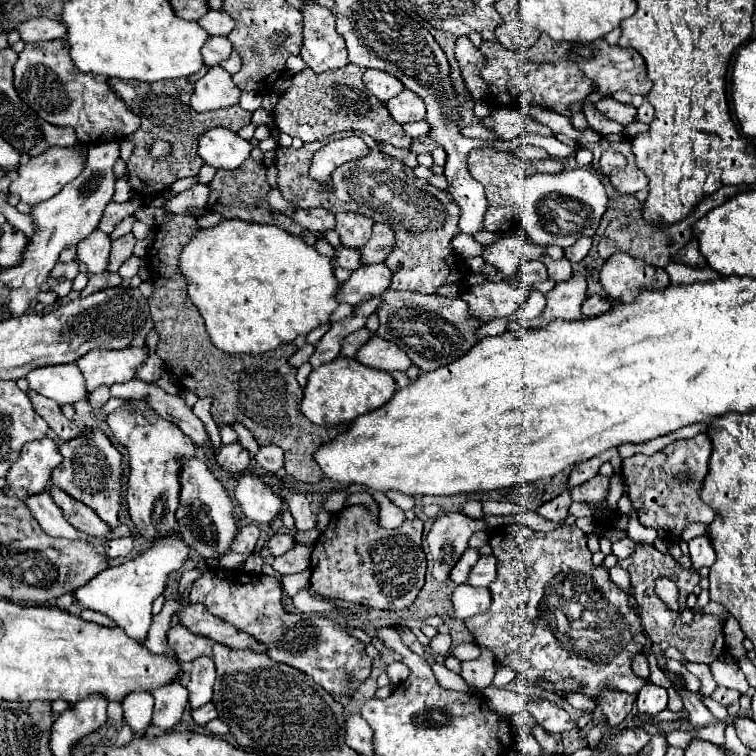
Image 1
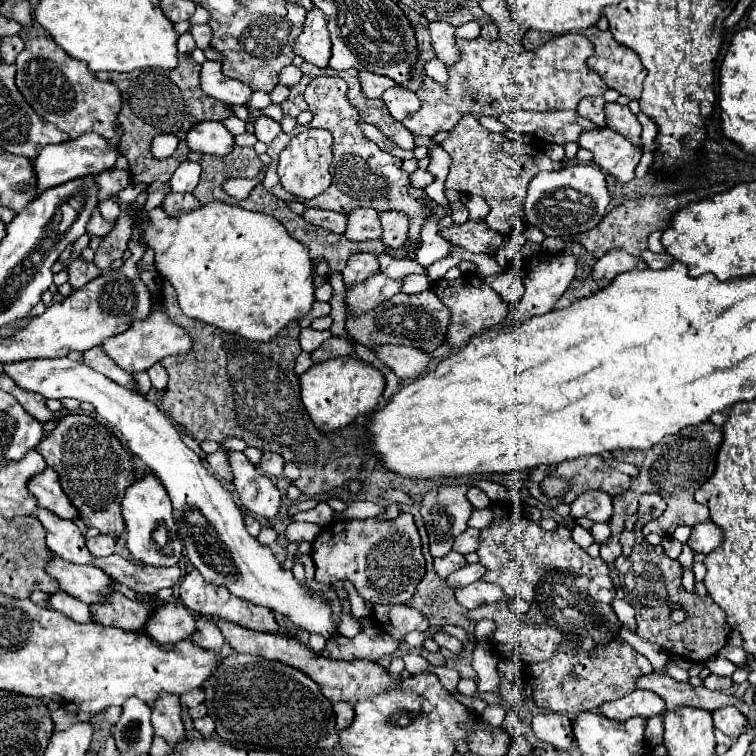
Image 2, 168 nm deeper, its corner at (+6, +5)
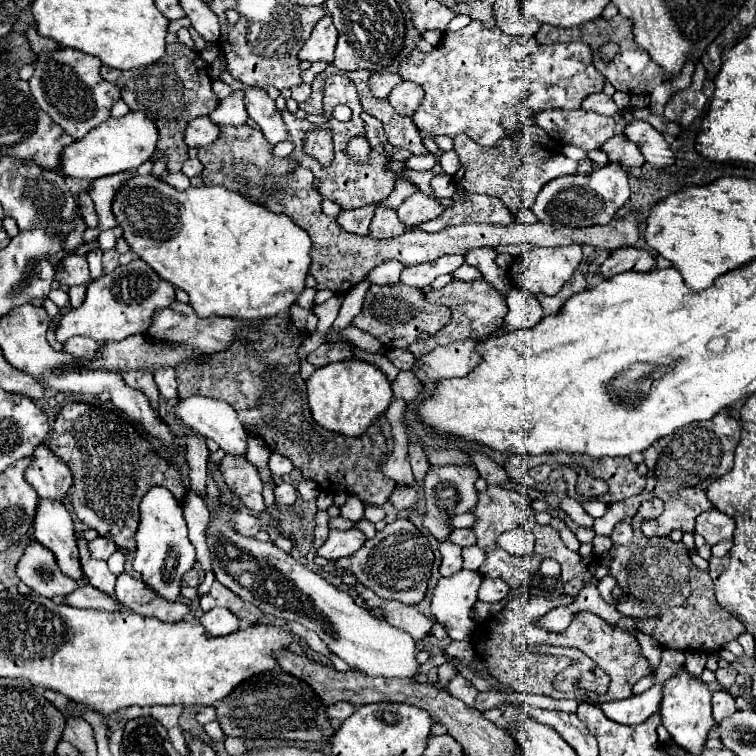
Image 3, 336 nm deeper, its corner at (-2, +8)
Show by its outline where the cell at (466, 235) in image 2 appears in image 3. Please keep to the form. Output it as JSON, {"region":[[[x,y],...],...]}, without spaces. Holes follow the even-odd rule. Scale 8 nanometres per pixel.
{"region":[[[462,188],[454,194],[454,206],[444,210],[436,220],[430,220],[428,224],[422,224],[420,228],[424,232],[440,232],[448,226],[458,224],[512,224],[514,216],[512,212],[494,196],[486,194],[472,194],[464,192]]]}

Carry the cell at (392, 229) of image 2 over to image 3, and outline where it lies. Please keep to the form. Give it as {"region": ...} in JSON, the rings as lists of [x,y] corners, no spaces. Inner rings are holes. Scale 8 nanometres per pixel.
{"region":[[[416,192],[410,198],[406,198],[396,212],[406,230],[416,230],[420,224],[438,218],[444,212],[444,208],[434,198]]]}

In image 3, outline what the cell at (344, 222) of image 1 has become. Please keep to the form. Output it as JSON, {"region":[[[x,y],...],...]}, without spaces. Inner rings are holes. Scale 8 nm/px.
{"region":[[[376,208],[374,218],[370,222],[370,230],[368,230],[370,238],[394,238],[402,232],[404,232],[404,226],[400,224],[392,208]]]}

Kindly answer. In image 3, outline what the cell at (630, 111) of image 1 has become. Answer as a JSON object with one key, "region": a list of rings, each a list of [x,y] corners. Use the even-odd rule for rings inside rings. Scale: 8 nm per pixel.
{"region":[[[644,120],[630,122],[624,128],[624,134],[628,140],[632,140],[640,148],[640,152],[644,154],[648,164],[652,164],[656,168],[674,164],[674,154],[670,152],[670,146],[668,146],[664,134],[660,134],[652,124],[648,124]]]}

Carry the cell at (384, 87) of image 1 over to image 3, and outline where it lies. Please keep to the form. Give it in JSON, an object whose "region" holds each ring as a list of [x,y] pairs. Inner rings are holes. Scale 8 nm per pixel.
{"region":[[[372,72],[370,76],[370,90],[376,98],[388,98],[390,90],[400,84],[402,78],[398,74],[388,74],[388,72]]]}

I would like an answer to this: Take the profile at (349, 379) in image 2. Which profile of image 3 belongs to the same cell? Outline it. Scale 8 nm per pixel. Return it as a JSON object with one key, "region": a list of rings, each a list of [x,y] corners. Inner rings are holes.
{"region":[[[344,360],[332,362],[328,366],[318,368],[308,380],[308,402],[312,410],[312,418],[332,432],[340,432],[344,436],[360,436],[372,420],[384,412],[392,402],[392,388],[382,370],[364,360]]]}

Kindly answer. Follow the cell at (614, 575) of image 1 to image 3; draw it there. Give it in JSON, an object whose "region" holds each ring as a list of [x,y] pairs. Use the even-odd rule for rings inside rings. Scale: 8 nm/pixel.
{"region":[[[728,410],[718,412],[712,420],[702,420],[696,424],[688,424],[686,428],[680,428],[672,432],[672,436],[664,436],[652,444],[644,452],[644,460],[648,466],[648,484],[644,494],[632,496],[628,500],[620,500],[614,504],[608,504],[608,512],[594,522],[594,532],[598,536],[612,536],[614,526],[620,524],[624,518],[632,518],[640,506],[642,500],[660,496],[664,500],[664,512],[656,520],[646,520],[642,524],[642,532],[648,538],[654,536],[668,536],[672,530],[682,532],[694,532],[694,520],[698,514],[712,508],[712,504],[706,498],[708,486],[724,476],[732,464],[734,464],[734,448],[740,440],[740,422],[728,416]]]}

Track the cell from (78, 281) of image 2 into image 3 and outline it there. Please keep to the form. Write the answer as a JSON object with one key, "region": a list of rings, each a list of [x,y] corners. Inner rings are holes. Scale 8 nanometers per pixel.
{"region":[[[86,256],[64,258],[64,270],[56,270],[56,280],[66,286],[88,286],[92,282]]]}

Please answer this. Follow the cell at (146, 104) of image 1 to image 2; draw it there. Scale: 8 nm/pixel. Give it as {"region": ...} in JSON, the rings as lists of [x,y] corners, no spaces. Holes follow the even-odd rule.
{"region":[[[178,55],[178,65],[172,71],[160,69],[146,69],[146,71],[132,71],[132,73],[96,73],[102,81],[112,81],[122,93],[122,109],[118,121],[124,127],[124,137],[120,139],[120,151],[126,155],[130,163],[130,175],[134,183],[166,183],[176,167],[188,159],[188,145],[186,133],[194,123],[210,121],[210,119],[226,119],[232,113],[226,109],[224,103],[204,95],[200,87],[200,65],[190,55]],[[172,133],[180,139],[178,149],[168,159],[152,159],[150,145],[156,135]]]}

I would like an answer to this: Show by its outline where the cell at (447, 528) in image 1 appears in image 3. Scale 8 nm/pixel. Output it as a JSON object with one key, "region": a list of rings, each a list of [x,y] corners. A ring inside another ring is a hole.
{"region":[[[432,466],[426,474],[424,480],[424,500],[426,500],[426,516],[422,520],[422,524],[430,530],[430,534],[436,540],[446,540],[452,534],[452,526],[450,526],[450,512],[470,512],[476,508],[478,504],[478,492],[474,488],[474,482],[478,480],[478,472],[474,468],[468,466]]]}

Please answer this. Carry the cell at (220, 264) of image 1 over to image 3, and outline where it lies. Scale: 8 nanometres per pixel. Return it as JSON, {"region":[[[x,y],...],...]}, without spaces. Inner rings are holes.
{"region":[[[132,174],[128,182],[118,190],[112,212],[116,222],[124,228],[124,240],[158,276],[190,296],[190,304],[200,318],[236,318],[236,320],[260,320],[290,310],[298,302],[298,296],[306,288],[306,276],[310,270],[310,236],[284,214],[264,210],[250,204],[238,192],[230,192],[224,186],[200,186],[178,192],[154,176]]]}

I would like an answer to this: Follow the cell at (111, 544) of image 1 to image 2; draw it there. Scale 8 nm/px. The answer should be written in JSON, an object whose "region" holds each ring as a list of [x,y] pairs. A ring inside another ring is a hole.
{"region":[[[98,535],[94,539],[88,539],[86,541],[90,553],[94,557],[106,557],[106,555],[112,555],[114,553],[114,545],[116,545],[116,539],[110,537],[110,535]]]}

